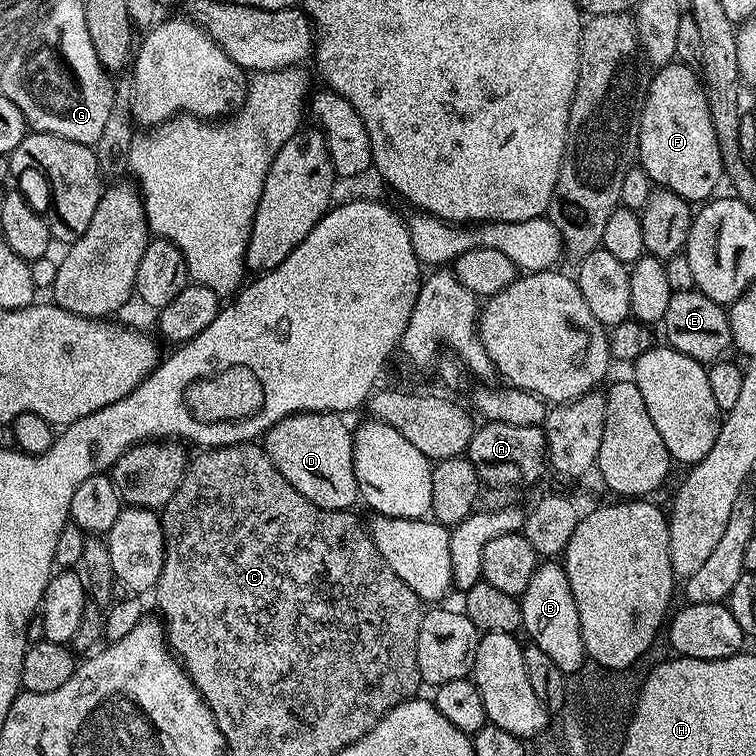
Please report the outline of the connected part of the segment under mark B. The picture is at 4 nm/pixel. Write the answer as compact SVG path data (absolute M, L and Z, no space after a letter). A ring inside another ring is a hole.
M541 563L519 601L523 635L528 635L527 639L549 656L558 670L565 674L577 672L586 662L586 653L582 626L578 622L578 606L574 606L574 594L570 594L570 582L563 563Z

